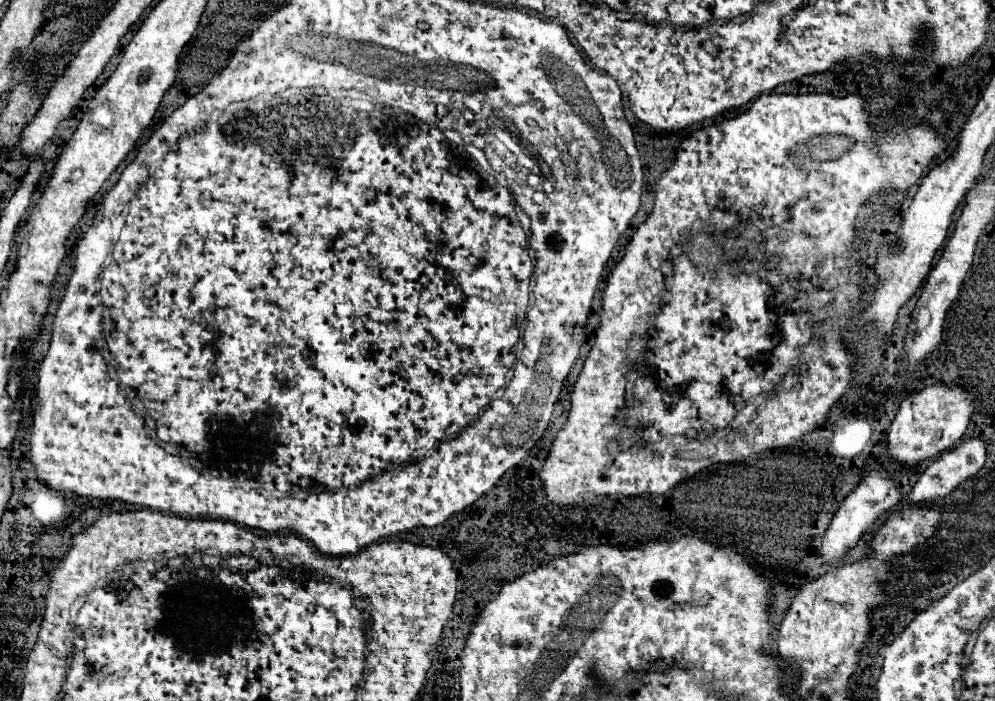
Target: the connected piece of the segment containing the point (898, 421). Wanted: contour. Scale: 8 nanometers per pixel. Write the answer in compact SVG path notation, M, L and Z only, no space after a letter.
M925 385L923 389L917 389L901 401L901 407L891 423L887 451L901 465L911 465L929 457L937 457L963 437L973 411L973 401L961 387Z

